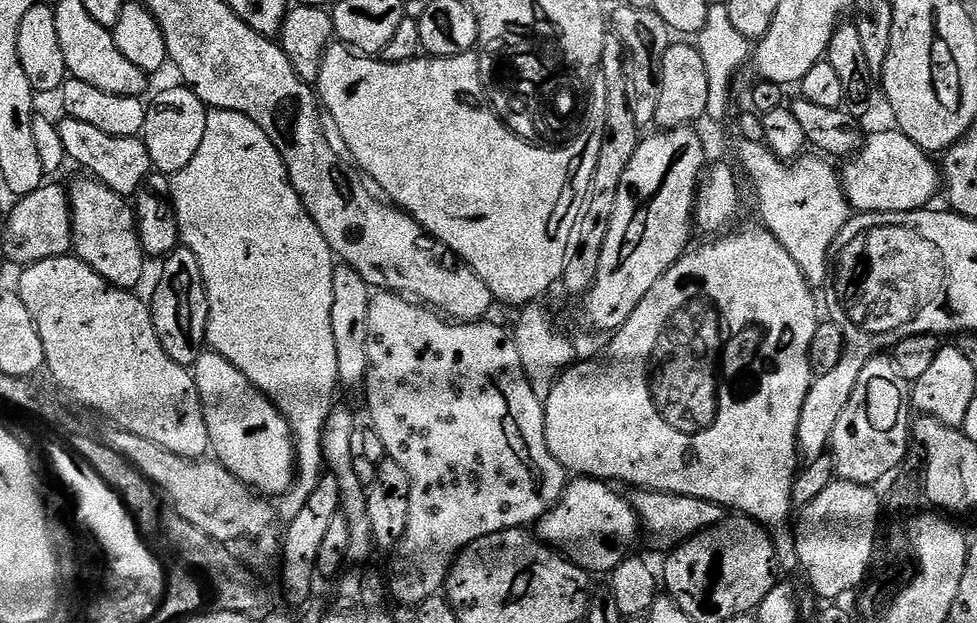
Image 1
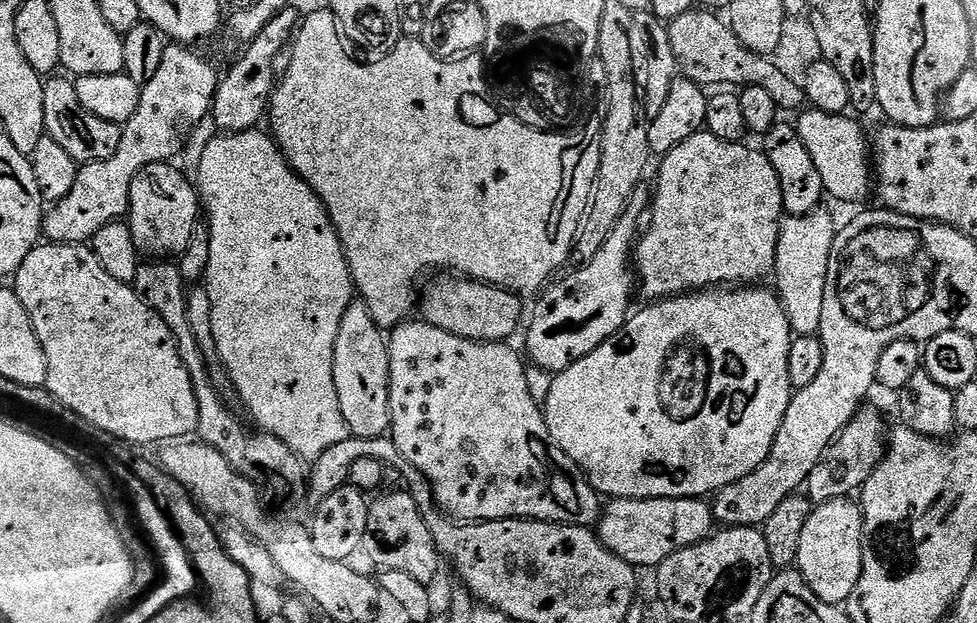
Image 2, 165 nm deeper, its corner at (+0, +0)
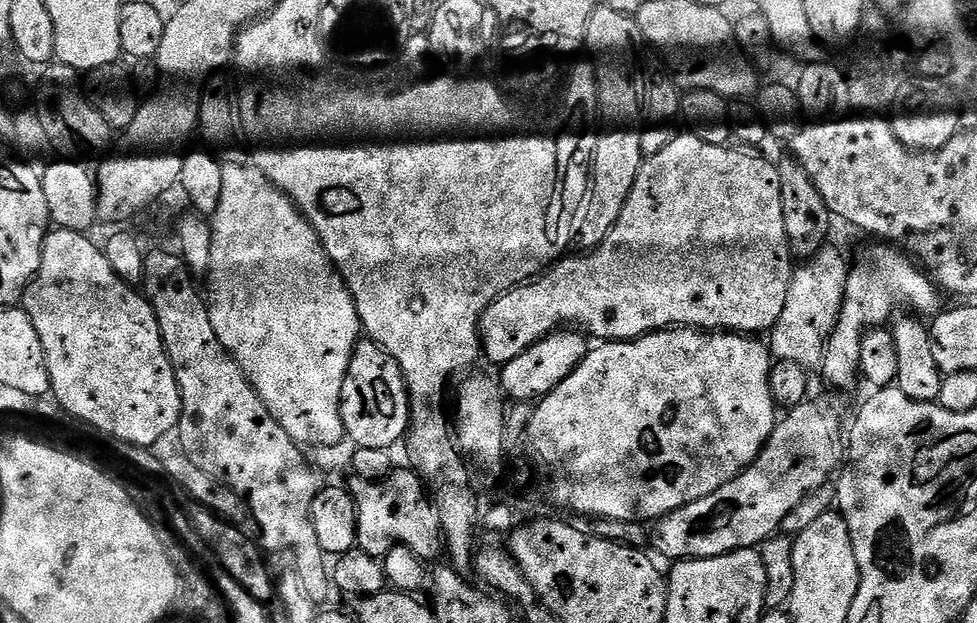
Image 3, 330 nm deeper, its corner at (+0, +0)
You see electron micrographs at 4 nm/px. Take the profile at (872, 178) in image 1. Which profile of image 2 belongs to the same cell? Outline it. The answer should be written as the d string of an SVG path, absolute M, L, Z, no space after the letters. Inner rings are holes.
M804 110L799 113L800 124L798 131L802 143L809 151L810 158L813 159L814 166L818 174L824 180L824 187L827 195L833 196L836 200L841 200L844 204L856 204L859 200L864 200L874 188L874 172L870 167L870 140L864 137L864 132L860 129L860 124L856 120L851 120L851 115L837 114L834 112L818 112L815 110Z

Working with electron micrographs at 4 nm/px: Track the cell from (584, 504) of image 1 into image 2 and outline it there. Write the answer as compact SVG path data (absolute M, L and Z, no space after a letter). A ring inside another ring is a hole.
M654 498L653 500L613 499L603 509L598 521L598 535L601 543L618 558L637 569L655 569L670 554L692 544L700 544L714 532L711 507L703 499L675 500Z

